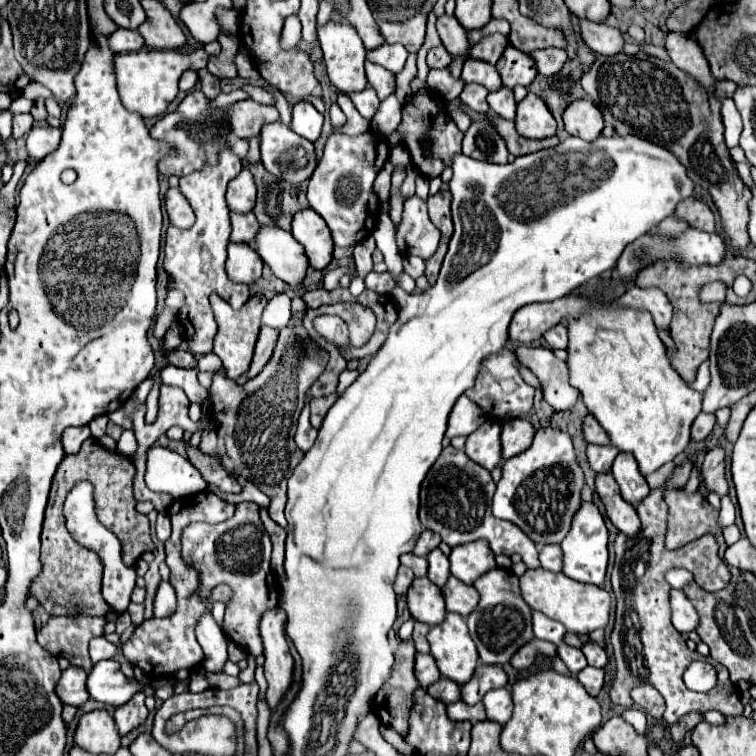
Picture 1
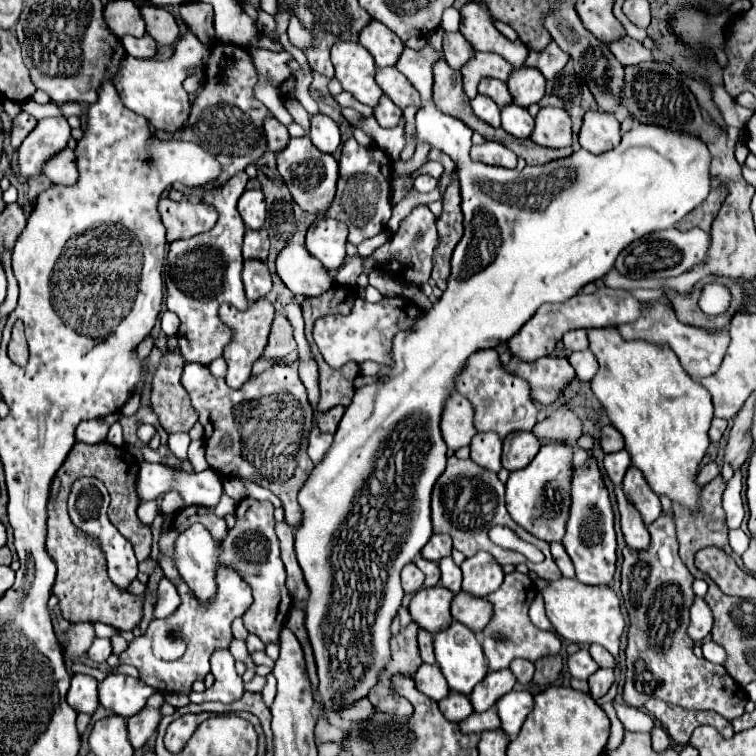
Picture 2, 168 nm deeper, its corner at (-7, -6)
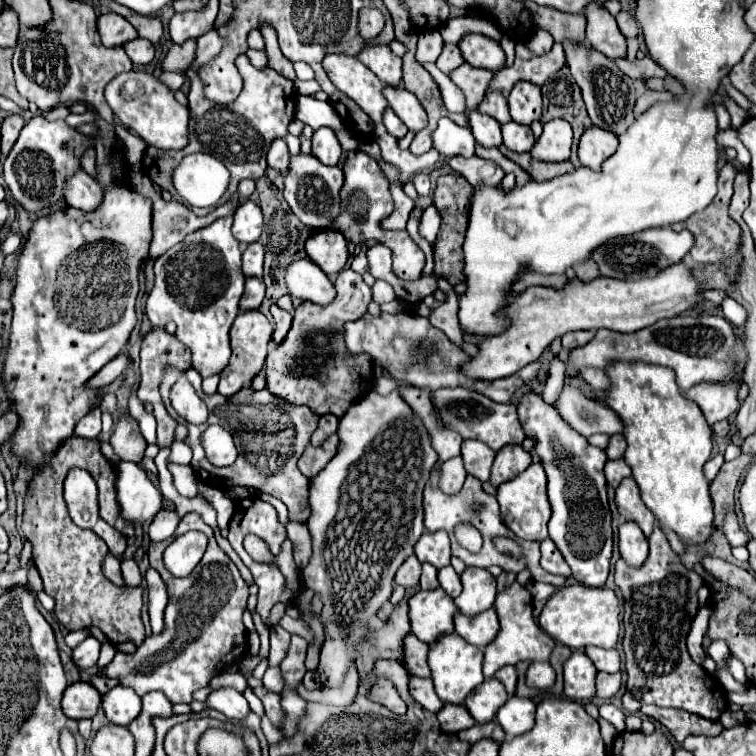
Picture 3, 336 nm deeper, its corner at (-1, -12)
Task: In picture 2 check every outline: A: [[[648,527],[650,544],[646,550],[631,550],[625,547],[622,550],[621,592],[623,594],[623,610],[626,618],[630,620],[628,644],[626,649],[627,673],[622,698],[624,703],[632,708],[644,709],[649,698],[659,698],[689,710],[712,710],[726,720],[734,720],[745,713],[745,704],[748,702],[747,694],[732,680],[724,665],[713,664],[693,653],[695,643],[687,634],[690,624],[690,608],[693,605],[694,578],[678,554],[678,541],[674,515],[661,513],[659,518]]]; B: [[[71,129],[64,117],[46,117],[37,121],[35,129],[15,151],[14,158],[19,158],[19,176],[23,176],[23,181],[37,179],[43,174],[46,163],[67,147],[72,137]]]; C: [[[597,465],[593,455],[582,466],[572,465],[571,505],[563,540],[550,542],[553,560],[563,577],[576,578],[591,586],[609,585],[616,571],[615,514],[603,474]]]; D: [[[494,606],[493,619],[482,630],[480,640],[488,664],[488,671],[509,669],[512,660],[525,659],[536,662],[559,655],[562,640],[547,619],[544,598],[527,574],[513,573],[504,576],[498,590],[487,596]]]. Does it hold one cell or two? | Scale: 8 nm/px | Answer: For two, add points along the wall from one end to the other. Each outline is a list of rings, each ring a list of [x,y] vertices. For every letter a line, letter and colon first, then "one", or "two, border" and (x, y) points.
A: one
B: one
C: two, border (561, 542), (572, 562), (576, 577)
D: two, border (539, 592), (529, 605), (527, 612), (529, 619), (539, 628), (553, 631)

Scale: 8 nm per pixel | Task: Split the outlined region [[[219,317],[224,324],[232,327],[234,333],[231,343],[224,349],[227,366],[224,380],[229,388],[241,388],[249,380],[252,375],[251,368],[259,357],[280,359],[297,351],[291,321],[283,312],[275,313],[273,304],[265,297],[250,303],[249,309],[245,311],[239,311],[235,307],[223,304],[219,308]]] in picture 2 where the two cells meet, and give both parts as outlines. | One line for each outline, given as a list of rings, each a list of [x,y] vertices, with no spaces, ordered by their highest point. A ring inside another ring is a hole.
[[[265,297],[250,303],[249,309],[245,311],[236,310],[235,307],[228,304],[223,304],[219,308],[221,321],[227,324],[227,326],[232,327],[234,333],[231,343],[224,349],[224,359],[227,366],[224,380],[229,388],[241,388],[249,380],[249,377],[251,377],[251,368],[254,362],[262,356],[267,346],[274,315],[274,306]]]
[[[283,312],[275,313],[268,343],[262,356],[280,359],[297,351],[294,327]]]

